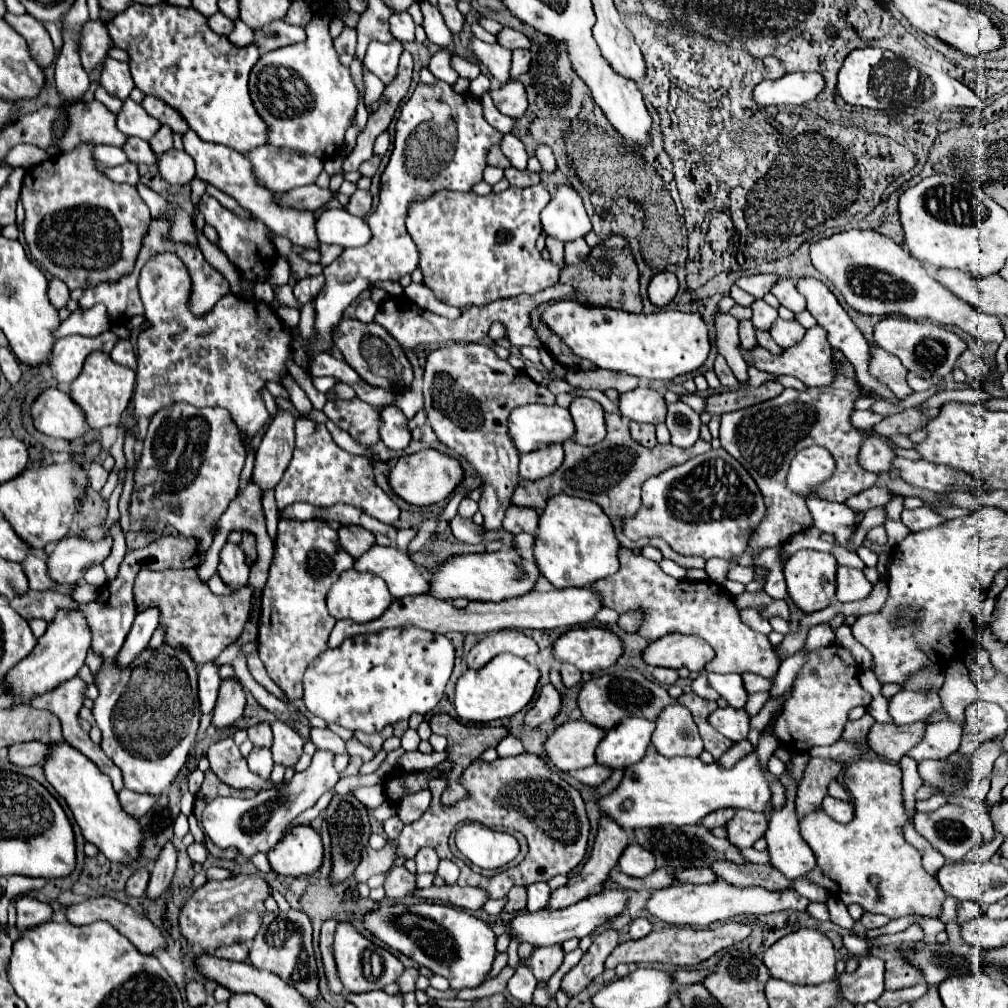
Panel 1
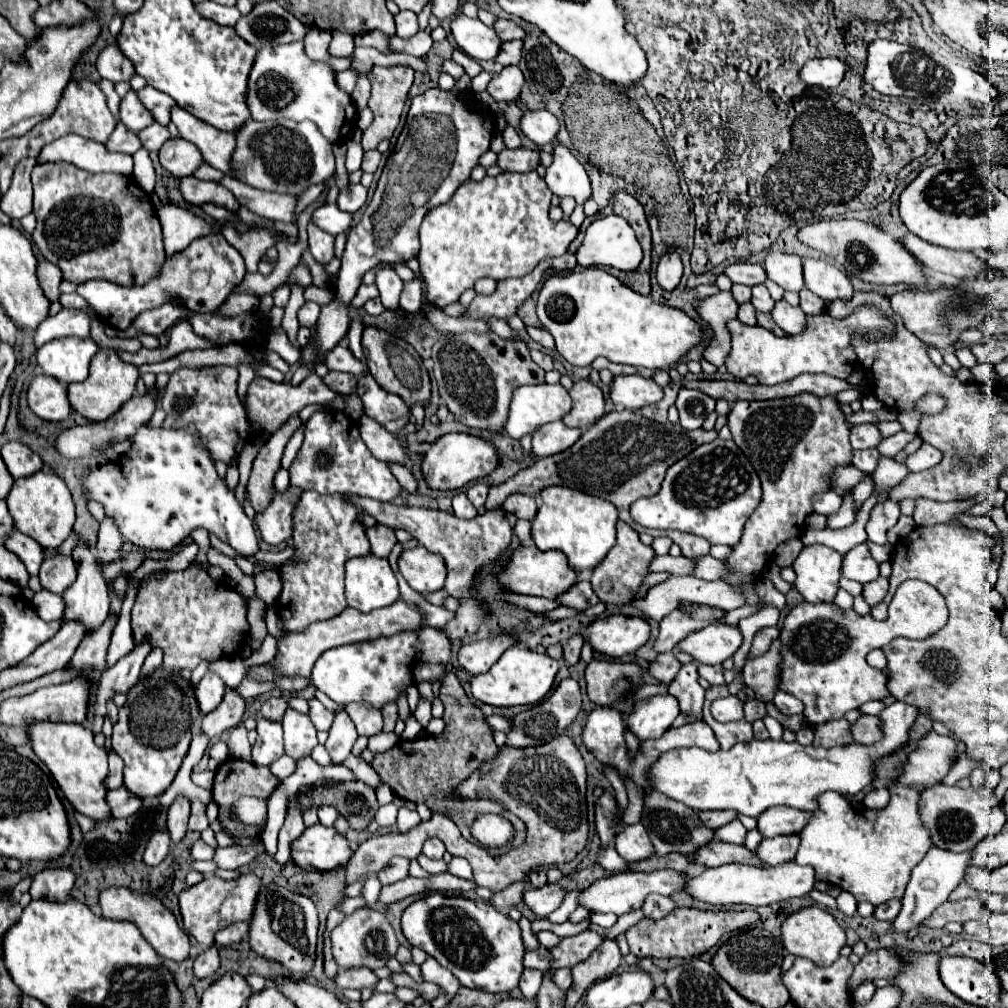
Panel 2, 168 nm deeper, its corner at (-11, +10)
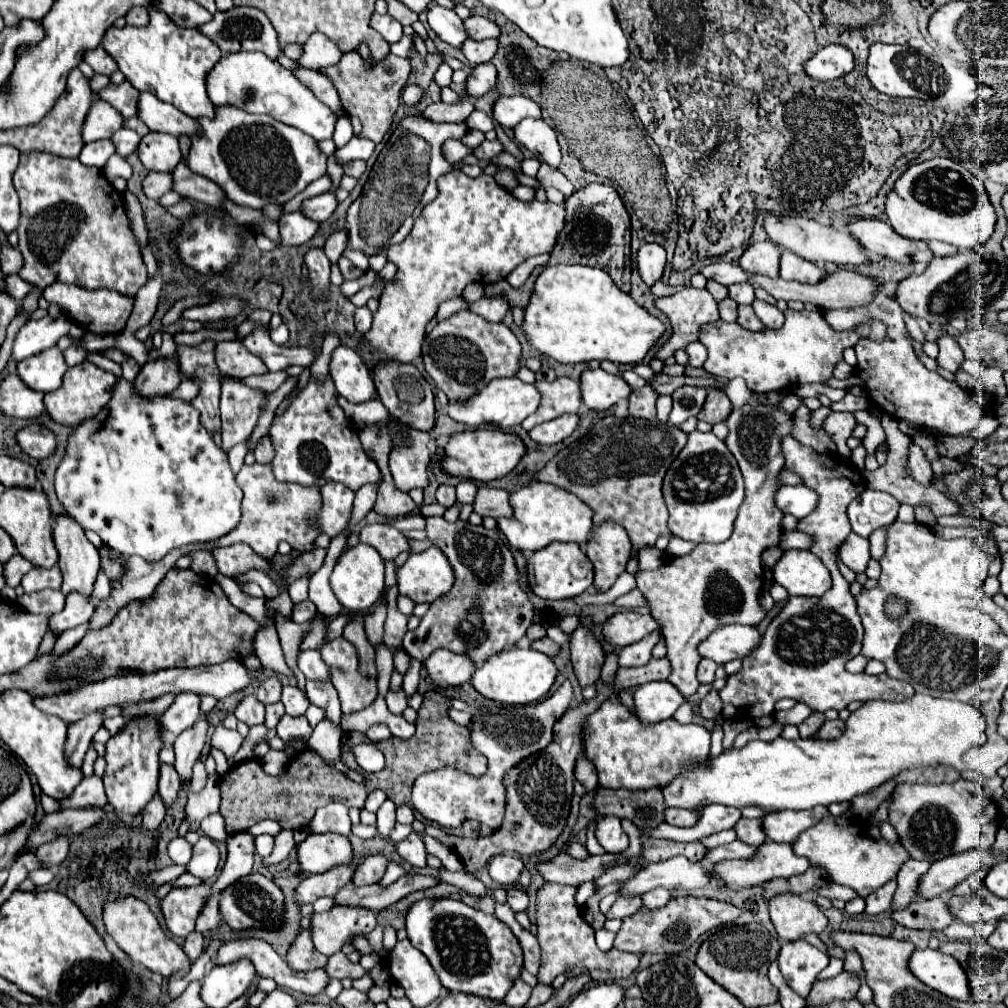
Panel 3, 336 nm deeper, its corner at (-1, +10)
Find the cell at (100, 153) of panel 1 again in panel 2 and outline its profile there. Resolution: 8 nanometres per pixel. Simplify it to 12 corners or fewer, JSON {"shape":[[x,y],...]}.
{"shape":[[67,134],[39,162],[71,162],[87,172],[133,172],[133,156]]}

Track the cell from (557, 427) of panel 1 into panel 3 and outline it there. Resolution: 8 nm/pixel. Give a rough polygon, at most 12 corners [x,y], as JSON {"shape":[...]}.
{"shape":[[517,378],[491,380],[481,394],[449,400],[467,426],[505,430],[537,410],[541,394]]}

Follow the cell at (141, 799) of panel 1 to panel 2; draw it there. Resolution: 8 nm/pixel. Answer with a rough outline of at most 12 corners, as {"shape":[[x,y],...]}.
{"shape":[[123,786],[107,792],[113,818],[133,816],[143,800]]}

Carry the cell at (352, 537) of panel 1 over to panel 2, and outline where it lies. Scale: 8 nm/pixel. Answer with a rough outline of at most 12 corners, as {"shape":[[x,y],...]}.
{"shape":[[385,524],[367,528],[371,554],[387,558],[397,542]]}

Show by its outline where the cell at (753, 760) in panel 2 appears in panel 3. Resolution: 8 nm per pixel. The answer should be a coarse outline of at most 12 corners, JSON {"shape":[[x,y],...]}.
{"shape":[[869,700],[835,740],[753,740],[685,770],[665,804],[809,810],[951,766],[985,716]]}

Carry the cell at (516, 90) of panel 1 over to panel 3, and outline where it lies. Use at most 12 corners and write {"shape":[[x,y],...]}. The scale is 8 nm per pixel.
{"shape":[[479,64],[465,80],[465,92],[479,98],[495,86],[497,70]]}

